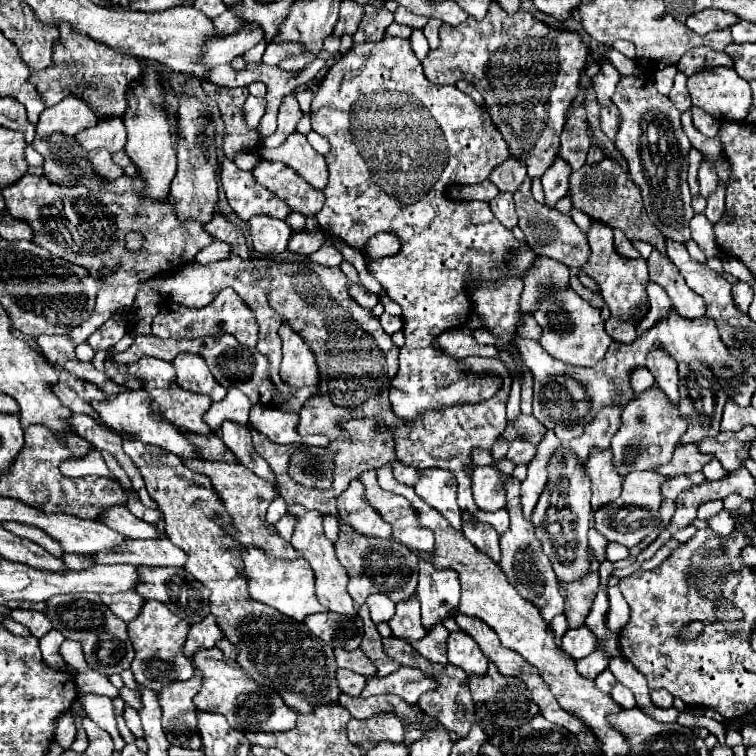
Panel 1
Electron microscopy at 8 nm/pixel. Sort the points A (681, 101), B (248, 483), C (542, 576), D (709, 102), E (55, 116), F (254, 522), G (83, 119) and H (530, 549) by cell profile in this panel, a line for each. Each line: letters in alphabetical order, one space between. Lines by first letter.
A
B F
C H
D
E G

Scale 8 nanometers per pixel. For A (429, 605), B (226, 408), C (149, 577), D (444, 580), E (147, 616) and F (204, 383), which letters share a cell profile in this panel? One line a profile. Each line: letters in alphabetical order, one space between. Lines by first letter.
A D
B
C
E
F

